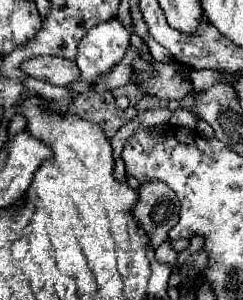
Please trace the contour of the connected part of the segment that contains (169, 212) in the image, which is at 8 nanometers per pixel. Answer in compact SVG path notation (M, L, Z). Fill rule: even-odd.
M158 181L142 183L138 193L140 201L134 207L134 217L150 235L150 245L158 247L168 239L168 231L178 223L178 197L170 191L170 187L166 187L166 183Z

